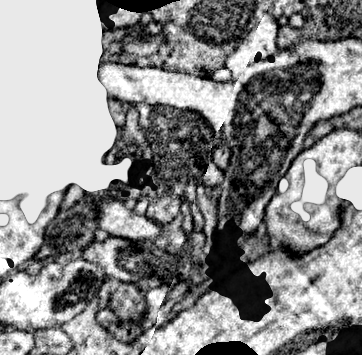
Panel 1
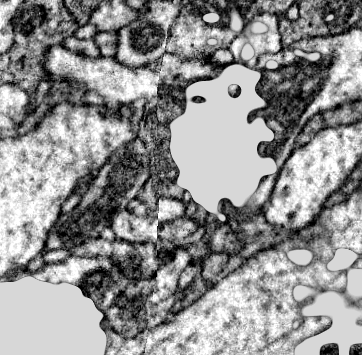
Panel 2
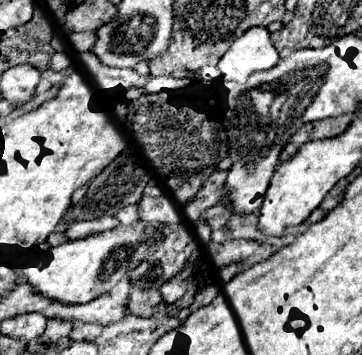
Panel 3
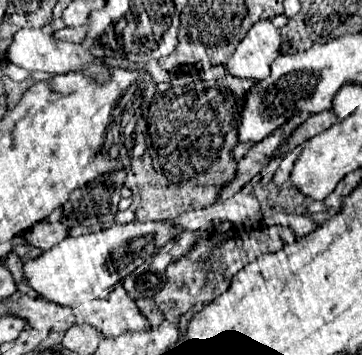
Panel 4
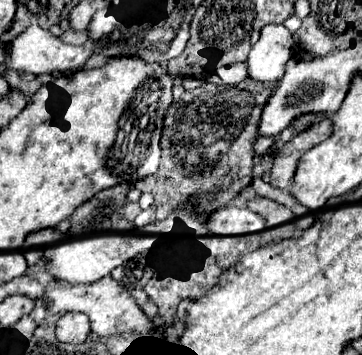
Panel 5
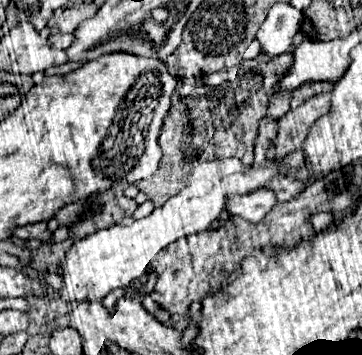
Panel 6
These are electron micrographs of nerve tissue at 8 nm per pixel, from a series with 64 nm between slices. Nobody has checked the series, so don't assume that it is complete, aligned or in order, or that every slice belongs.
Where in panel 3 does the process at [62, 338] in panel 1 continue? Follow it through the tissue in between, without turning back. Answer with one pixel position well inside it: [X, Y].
[57, 330]

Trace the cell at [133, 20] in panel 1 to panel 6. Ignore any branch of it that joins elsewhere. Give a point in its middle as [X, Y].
[73, 16]

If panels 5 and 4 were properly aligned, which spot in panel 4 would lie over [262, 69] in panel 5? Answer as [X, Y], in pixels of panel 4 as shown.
[252, 66]

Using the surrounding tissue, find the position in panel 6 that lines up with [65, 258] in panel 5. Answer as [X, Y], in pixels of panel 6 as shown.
[61, 282]

